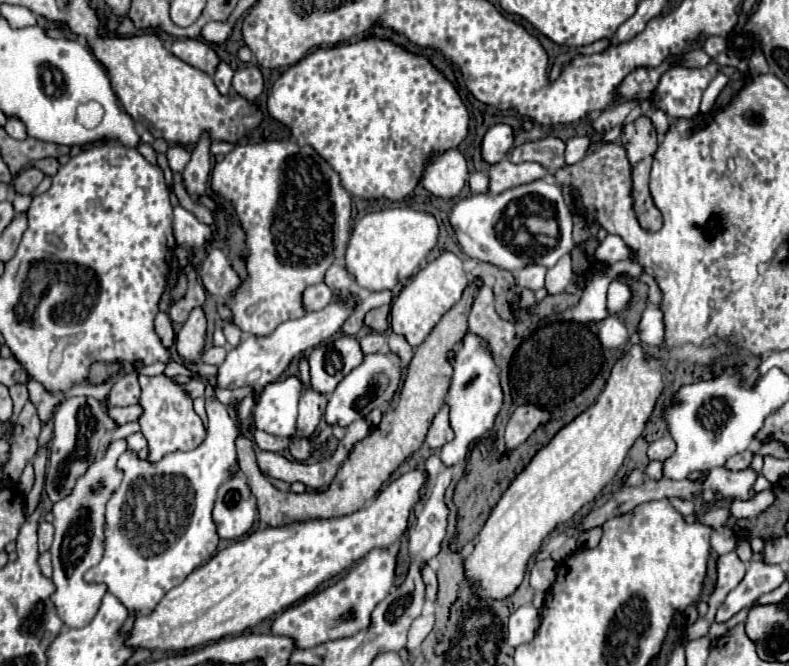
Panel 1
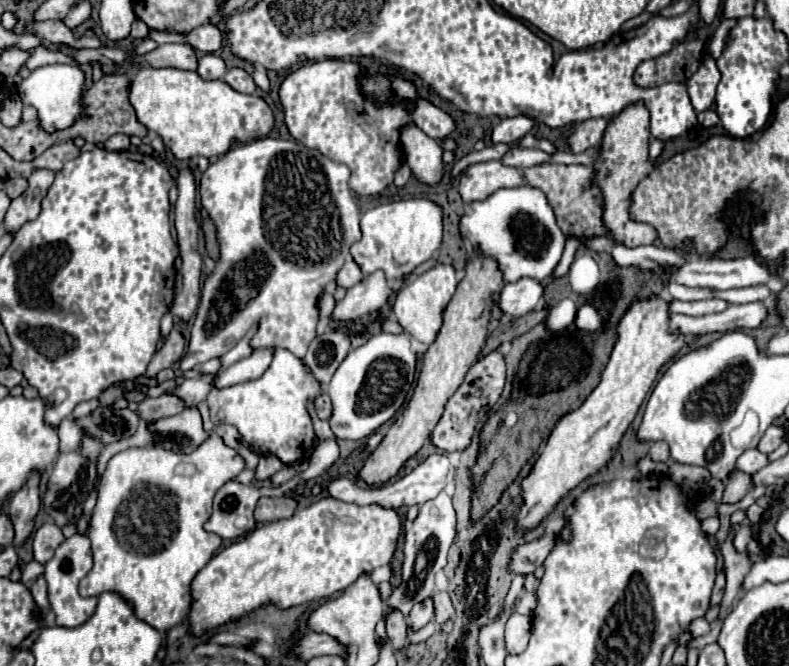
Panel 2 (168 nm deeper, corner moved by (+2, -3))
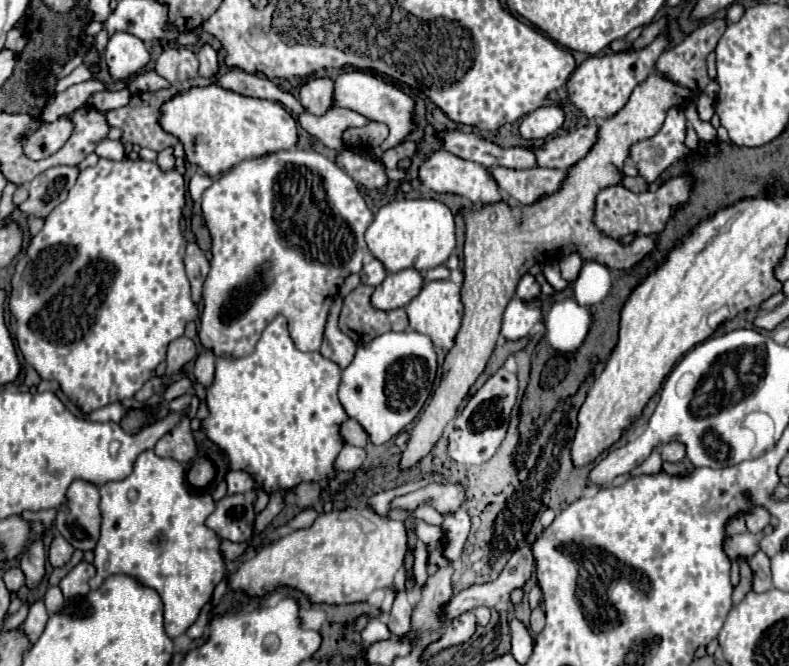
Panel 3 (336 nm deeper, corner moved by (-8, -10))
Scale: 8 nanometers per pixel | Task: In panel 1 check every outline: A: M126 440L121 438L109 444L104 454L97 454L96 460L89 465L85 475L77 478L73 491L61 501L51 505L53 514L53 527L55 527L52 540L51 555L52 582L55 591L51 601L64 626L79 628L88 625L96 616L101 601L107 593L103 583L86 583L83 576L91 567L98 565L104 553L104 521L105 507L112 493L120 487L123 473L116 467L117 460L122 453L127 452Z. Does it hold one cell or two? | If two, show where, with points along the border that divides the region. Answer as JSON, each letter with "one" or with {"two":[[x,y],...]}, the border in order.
{"A":"one"}

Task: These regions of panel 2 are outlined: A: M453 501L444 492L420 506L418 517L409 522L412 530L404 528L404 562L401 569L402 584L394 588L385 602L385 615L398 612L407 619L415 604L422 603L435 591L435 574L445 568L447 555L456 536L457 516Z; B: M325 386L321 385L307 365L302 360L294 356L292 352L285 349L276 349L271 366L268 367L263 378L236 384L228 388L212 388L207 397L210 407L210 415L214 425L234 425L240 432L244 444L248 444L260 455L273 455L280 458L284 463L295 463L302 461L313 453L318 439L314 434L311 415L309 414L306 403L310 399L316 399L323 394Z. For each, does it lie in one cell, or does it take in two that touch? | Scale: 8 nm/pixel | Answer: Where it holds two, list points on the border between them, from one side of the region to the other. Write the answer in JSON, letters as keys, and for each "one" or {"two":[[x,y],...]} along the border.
{"A":"one","B":"one"}

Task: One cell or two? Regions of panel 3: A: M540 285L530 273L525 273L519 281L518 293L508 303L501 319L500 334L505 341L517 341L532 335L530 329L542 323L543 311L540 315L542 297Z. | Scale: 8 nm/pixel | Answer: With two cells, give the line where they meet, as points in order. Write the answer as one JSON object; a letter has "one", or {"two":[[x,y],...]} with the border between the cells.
{"A":{"two":[[517,293],[524,301],[536,299],[541,301]]}}

